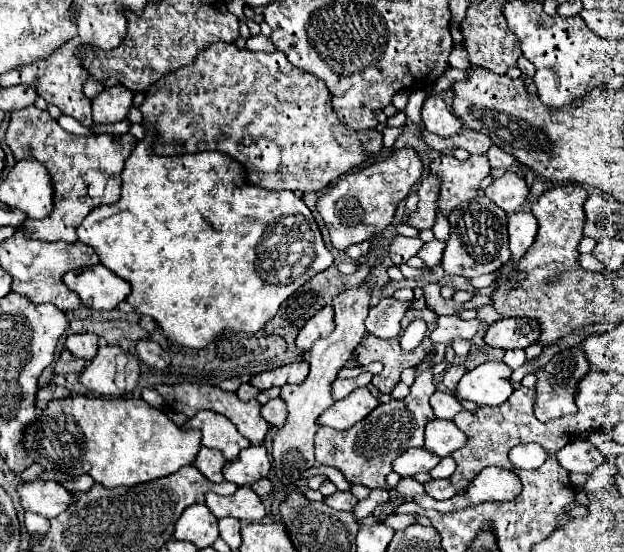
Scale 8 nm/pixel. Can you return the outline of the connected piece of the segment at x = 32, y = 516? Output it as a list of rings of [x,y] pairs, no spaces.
[[[25,512],[25,526],[31,536],[43,536],[47,532],[47,518],[37,516],[35,512]]]

